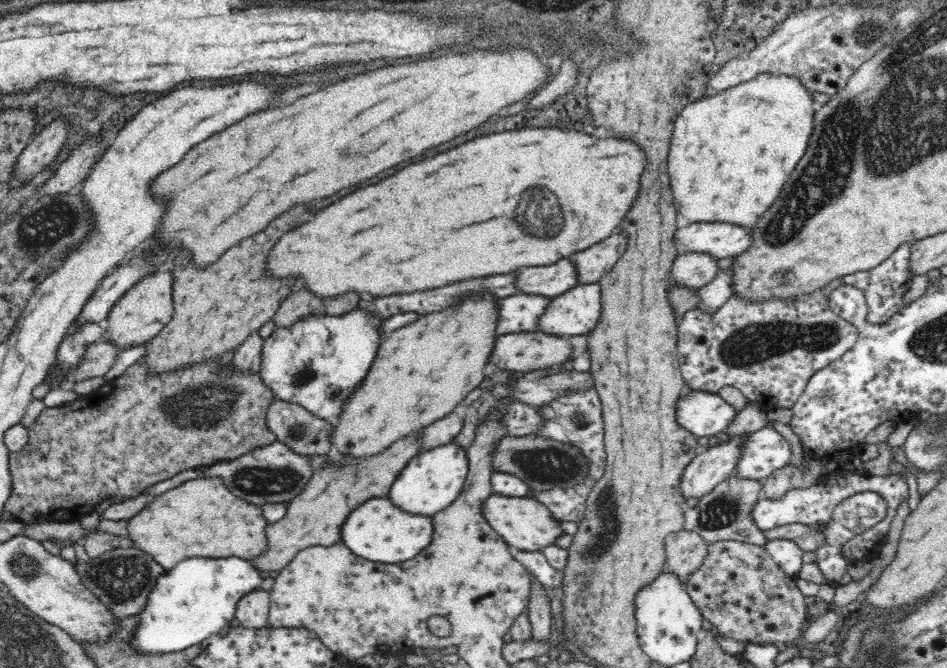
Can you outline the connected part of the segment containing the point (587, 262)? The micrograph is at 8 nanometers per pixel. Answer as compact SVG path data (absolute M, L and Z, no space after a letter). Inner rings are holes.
M618 228L616 232L598 244L571 254L568 261L576 269L578 285L594 284L598 283L606 273L611 272L612 267L624 252L624 235L620 234L620 228Z

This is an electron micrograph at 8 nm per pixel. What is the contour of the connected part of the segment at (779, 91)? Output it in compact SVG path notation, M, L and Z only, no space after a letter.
M762 74L752 80L752 82L742 83L740 86L733 86L723 91L715 91L708 98L694 102L686 106L676 117L676 124L672 134L672 144L670 144L670 156L668 156L668 172L670 172L670 184L672 184L672 192L674 192L674 205L681 223L730 223L735 226L742 226L743 229L754 228L758 222L759 216L763 215L774 204L774 200L778 198L780 190L790 176L790 172L805 156L808 148L809 138L814 127L814 112L816 106L811 100L810 90L798 83L798 79L794 77L786 77L786 75L770 76L770 74Z

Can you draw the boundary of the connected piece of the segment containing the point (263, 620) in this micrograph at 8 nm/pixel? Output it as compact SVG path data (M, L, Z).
M257 589L240 600L236 618L244 628L261 629L269 626L269 610L269 594Z

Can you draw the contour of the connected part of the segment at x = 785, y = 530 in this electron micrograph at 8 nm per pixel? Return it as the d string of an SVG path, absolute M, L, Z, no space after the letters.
M802 523L785 524L763 533L766 541L790 540L796 543L803 552L815 552L824 544L824 535L820 530L814 530Z

